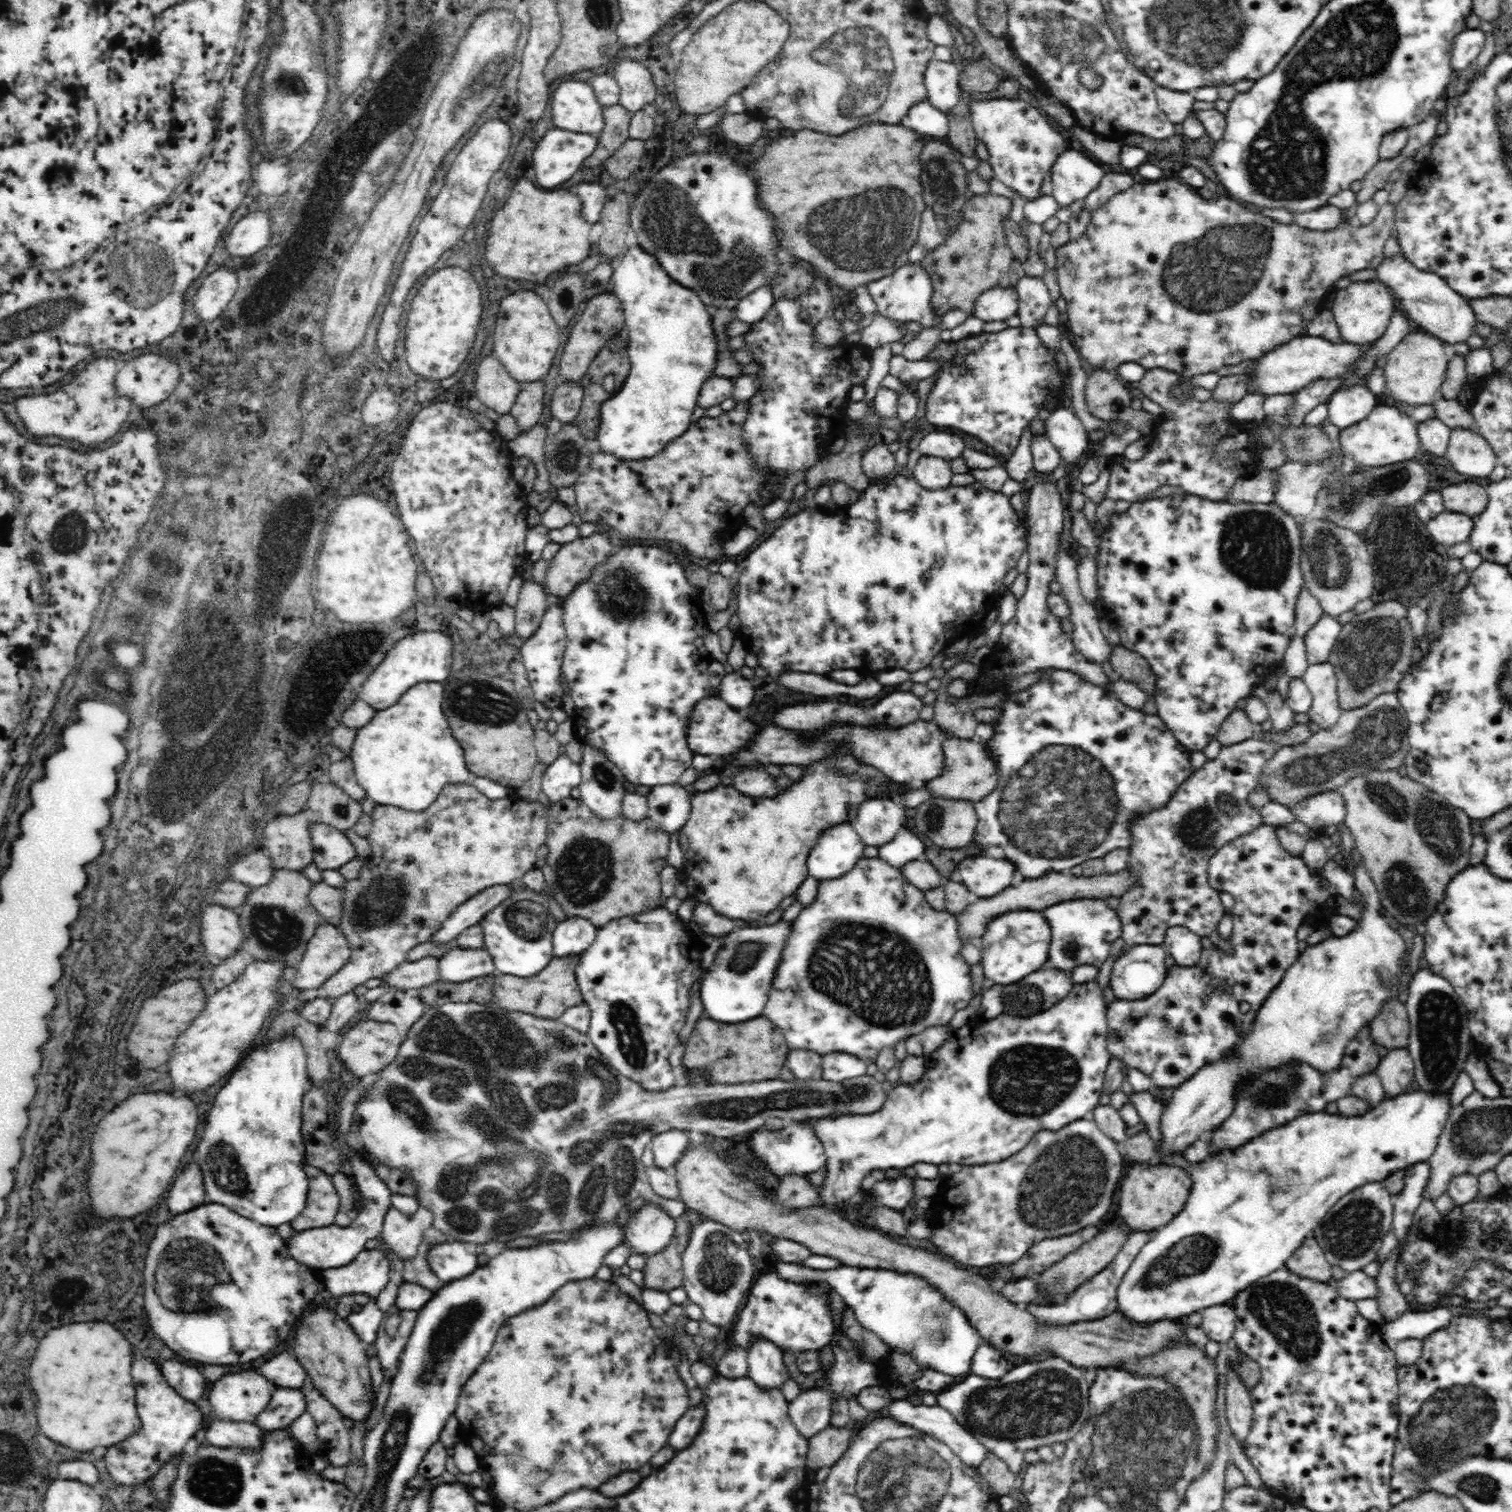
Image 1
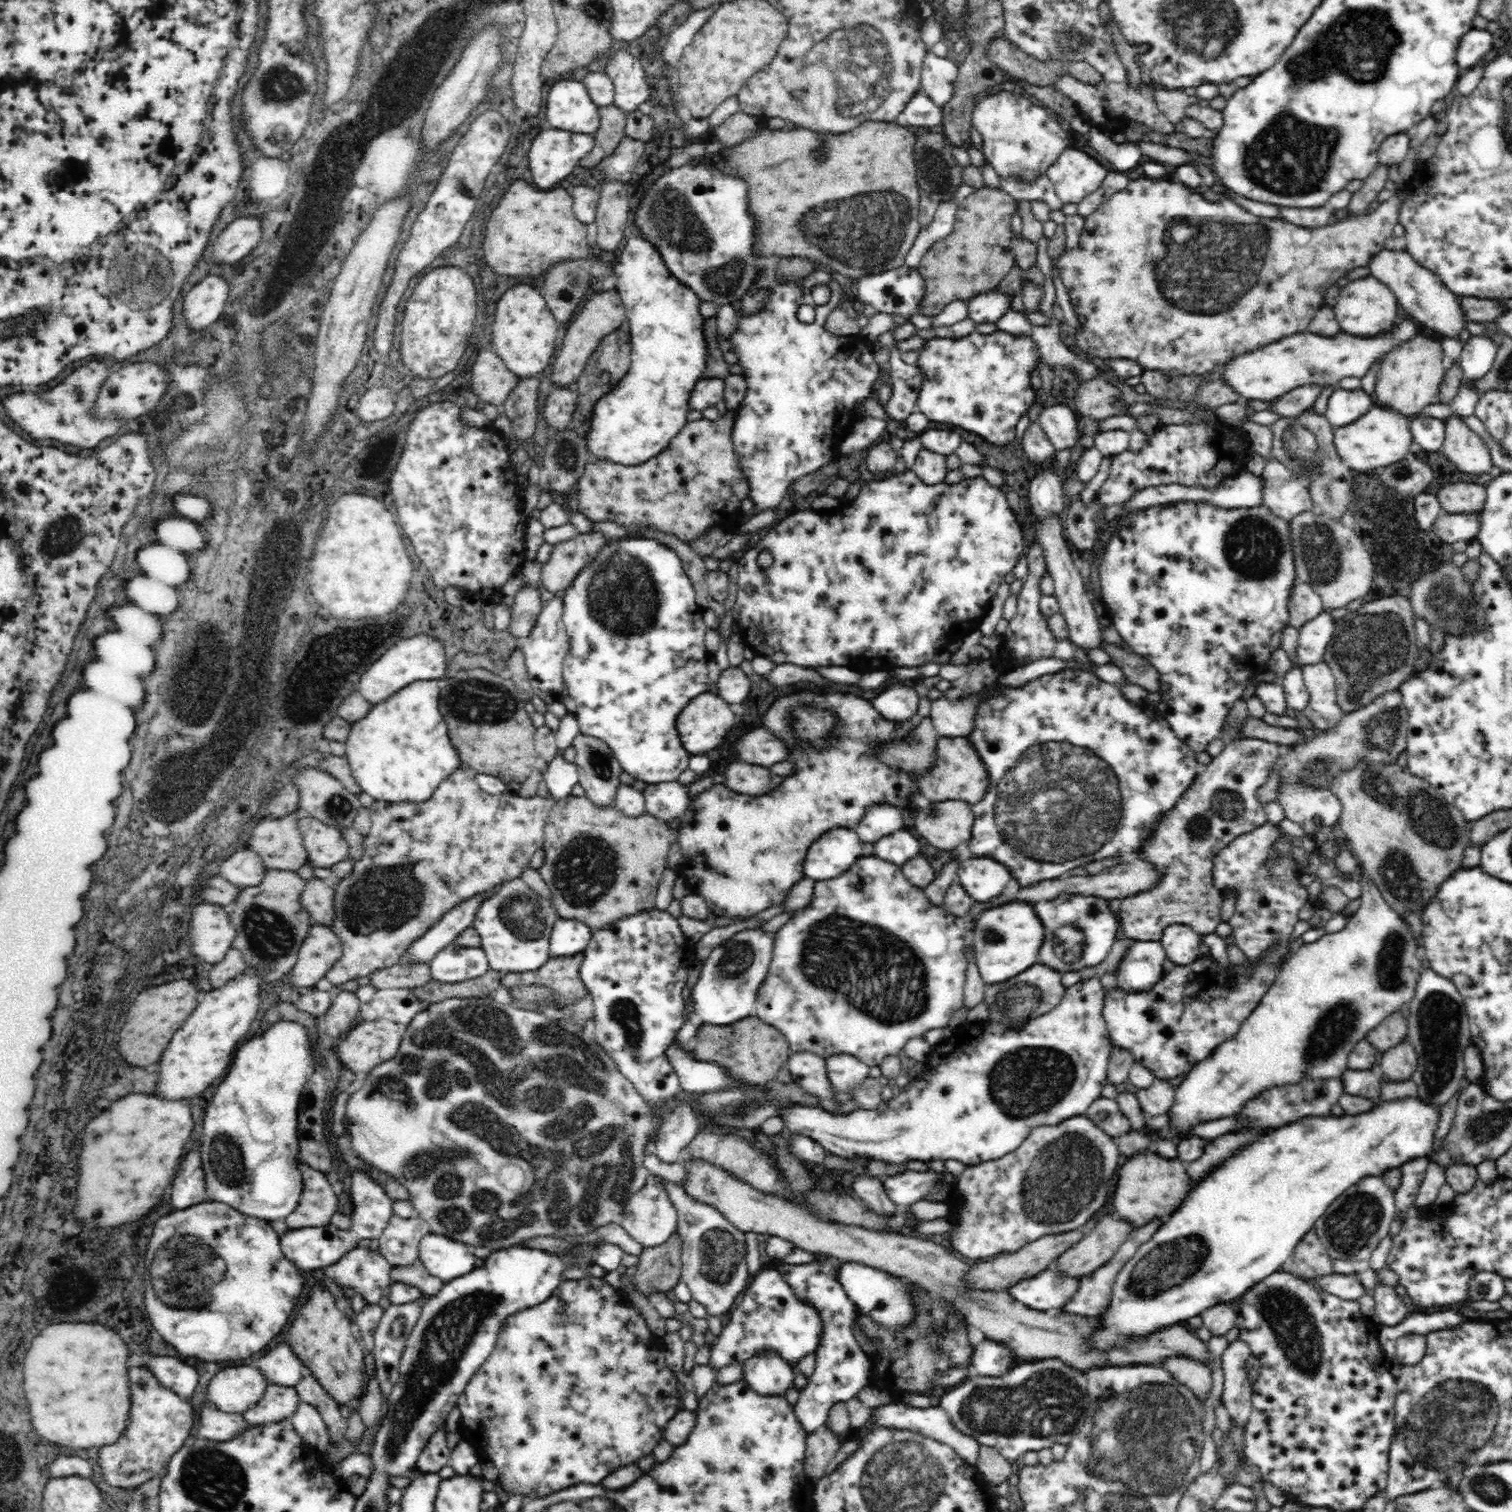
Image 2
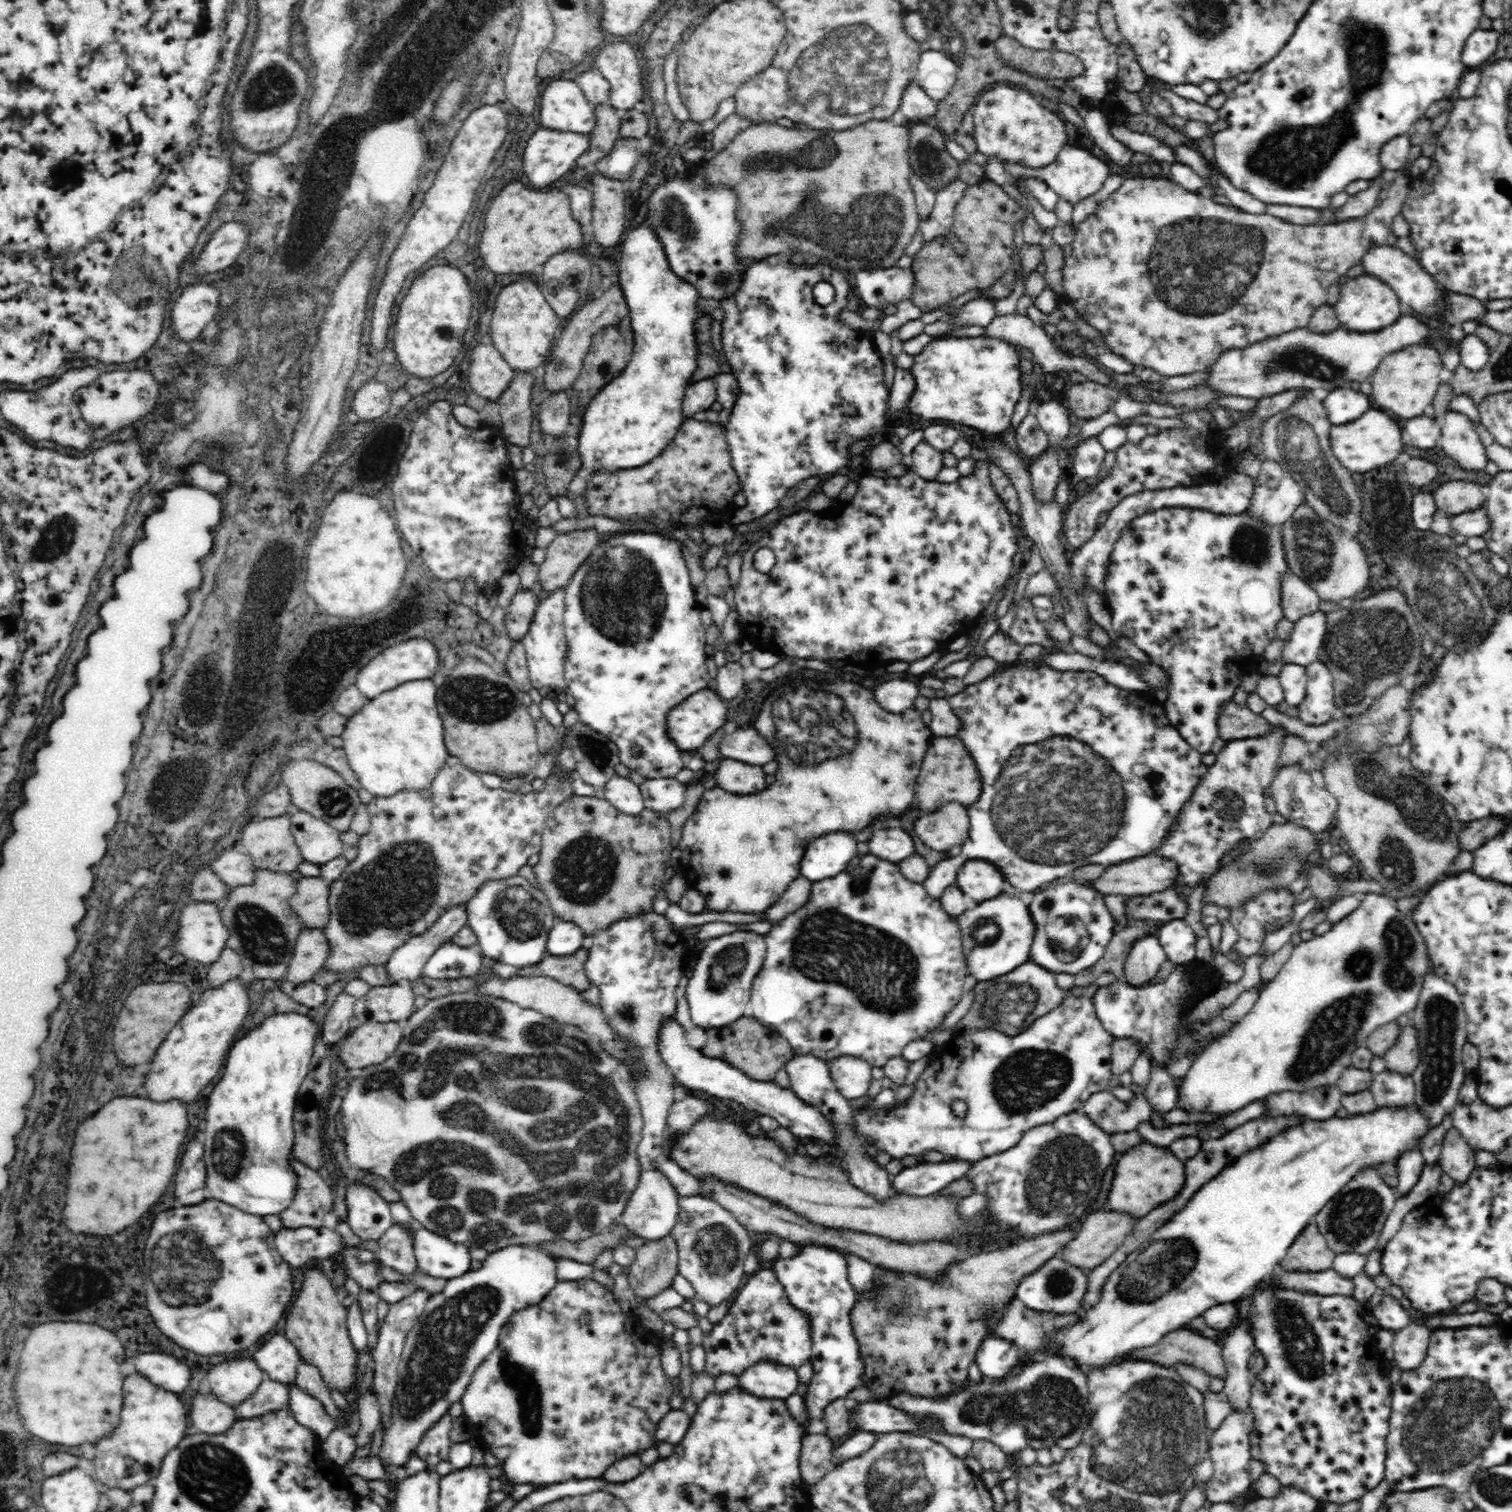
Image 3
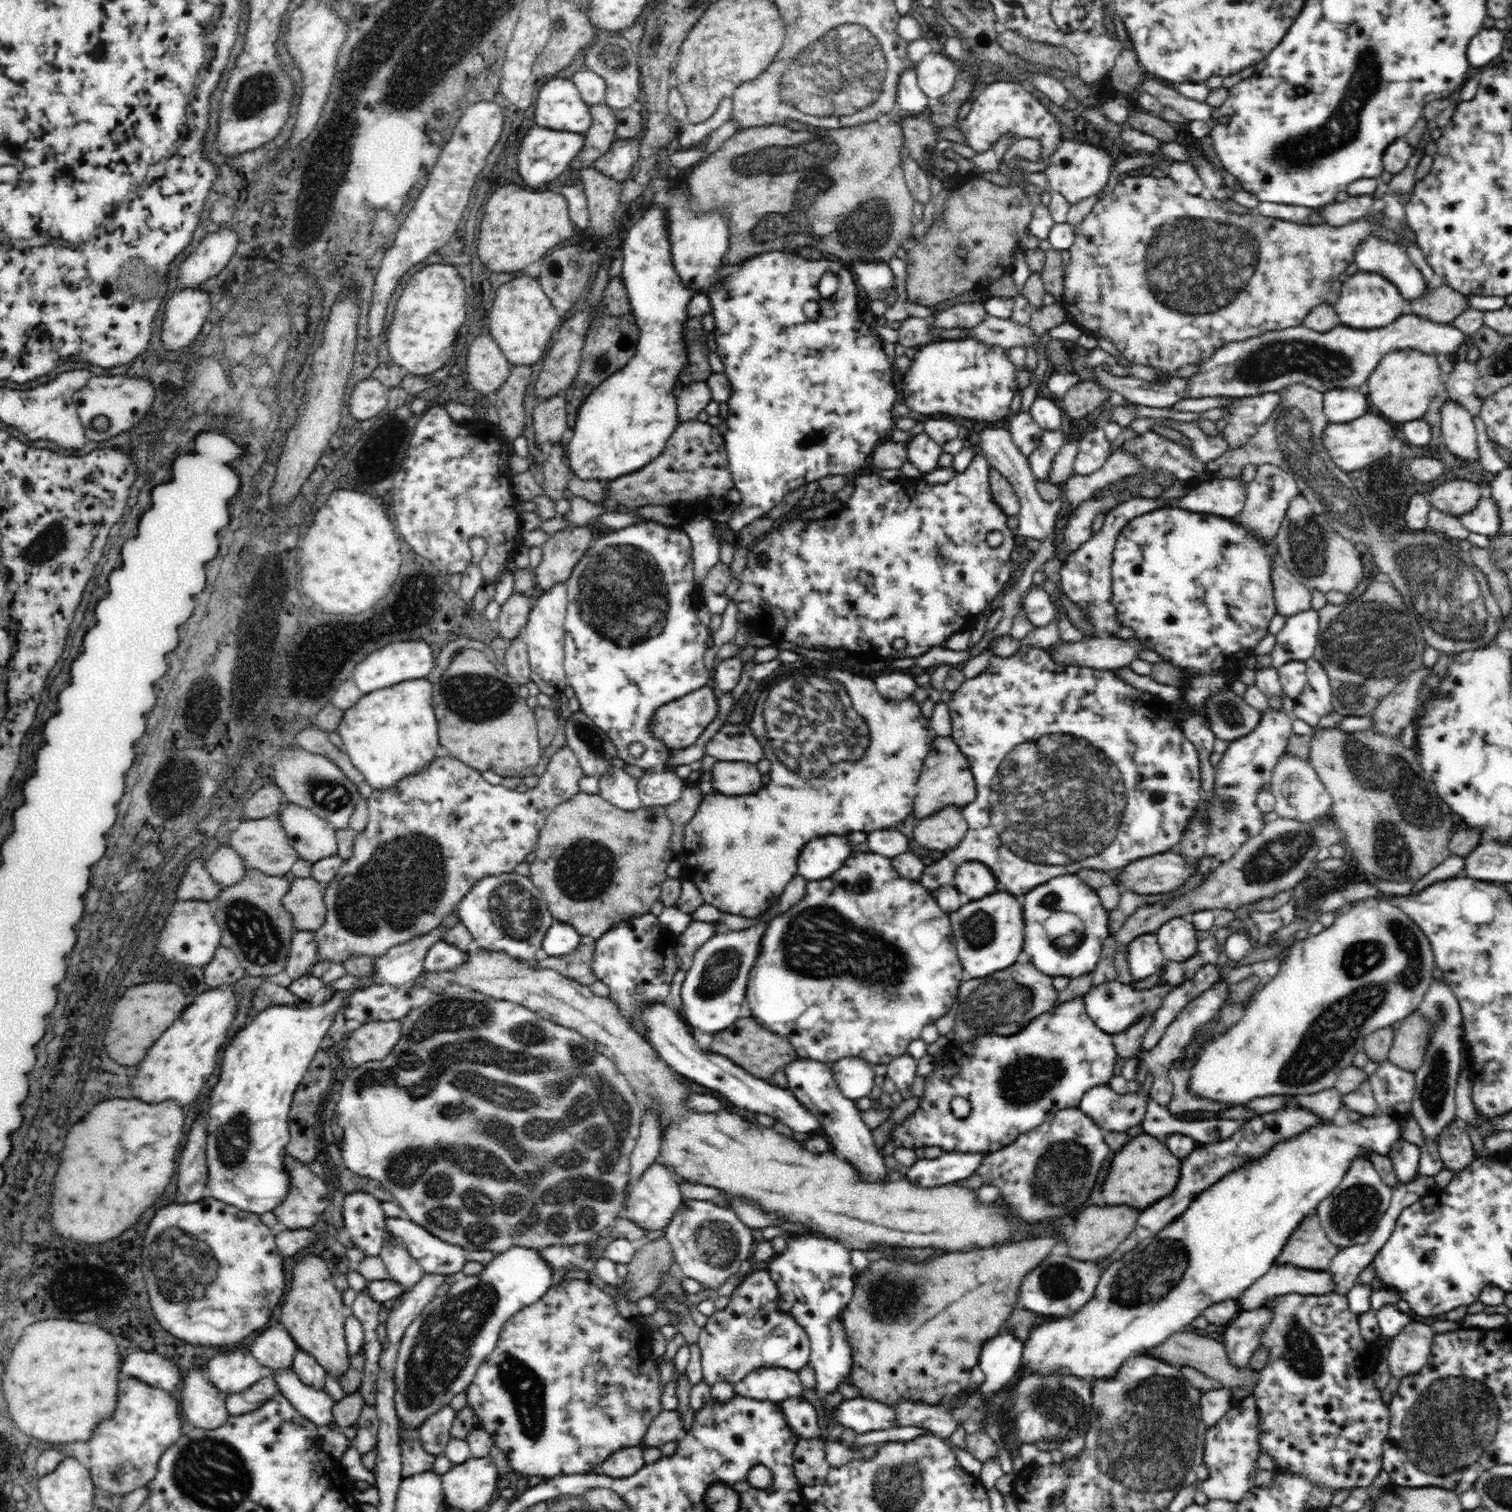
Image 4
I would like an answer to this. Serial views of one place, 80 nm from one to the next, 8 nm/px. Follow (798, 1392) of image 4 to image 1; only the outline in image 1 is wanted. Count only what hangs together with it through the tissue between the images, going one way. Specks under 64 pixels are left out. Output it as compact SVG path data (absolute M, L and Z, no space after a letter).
M755 1337L748 1351L748 1377L760 1388L777 1388L791 1378L782 1359L782 1350L762 1337Z

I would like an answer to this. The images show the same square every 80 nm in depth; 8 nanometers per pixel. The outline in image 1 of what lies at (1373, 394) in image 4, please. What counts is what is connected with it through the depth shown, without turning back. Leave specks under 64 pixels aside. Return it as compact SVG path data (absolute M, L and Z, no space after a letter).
M1412 332L1405 336L1388 356L1386 356L1386 388L1394 392L1398 400L1412 406L1432 404L1440 395L1441 385L1446 376L1448 359L1444 351L1445 342L1434 335Z

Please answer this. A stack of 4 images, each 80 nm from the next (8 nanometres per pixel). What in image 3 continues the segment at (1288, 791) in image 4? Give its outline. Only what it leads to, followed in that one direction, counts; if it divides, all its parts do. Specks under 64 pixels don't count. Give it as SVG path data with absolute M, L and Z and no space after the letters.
M1298 765L1285 766L1275 776L1271 786L1277 812L1289 822L1298 827L1310 829L1310 832L1319 833L1326 829L1333 829L1335 812L1338 801L1318 780L1302 771Z

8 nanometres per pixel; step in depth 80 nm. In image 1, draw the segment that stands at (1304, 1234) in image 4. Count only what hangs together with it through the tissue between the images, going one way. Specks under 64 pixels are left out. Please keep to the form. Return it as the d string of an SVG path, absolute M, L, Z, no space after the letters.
M1314 1238L1306 1240L1302 1248L1298 1247L1298 1252L1287 1261L1286 1268L1294 1275L1321 1283L1331 1280L1333 1270Z

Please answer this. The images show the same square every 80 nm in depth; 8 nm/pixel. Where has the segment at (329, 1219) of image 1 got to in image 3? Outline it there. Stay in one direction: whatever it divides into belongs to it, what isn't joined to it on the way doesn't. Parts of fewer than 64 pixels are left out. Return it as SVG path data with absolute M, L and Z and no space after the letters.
M296 1158L290 1160L297 1176L297 1190L294 1204L280 1214L285 1228L323 1227L324 1216L333 1210L334 1196L324 1177L318 1170Z

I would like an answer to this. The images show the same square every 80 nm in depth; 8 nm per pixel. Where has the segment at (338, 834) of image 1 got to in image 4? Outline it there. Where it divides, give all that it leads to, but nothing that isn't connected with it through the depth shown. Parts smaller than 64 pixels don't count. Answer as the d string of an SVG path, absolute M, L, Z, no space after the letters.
M287 802L280 809L278 817L288 842L298 851L299 858L313 864L338 855L337 829L317 813Z

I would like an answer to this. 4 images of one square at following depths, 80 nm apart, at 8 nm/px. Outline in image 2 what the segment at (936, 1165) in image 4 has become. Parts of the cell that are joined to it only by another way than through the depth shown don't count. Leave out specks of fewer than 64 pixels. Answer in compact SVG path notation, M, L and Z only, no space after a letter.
M921 1160L908 1162L908 1170L886 1178L886 1196L898 1206L908 1206L922 1200L930 1188L940 1180L940 1173L932 1171L929 1164Z

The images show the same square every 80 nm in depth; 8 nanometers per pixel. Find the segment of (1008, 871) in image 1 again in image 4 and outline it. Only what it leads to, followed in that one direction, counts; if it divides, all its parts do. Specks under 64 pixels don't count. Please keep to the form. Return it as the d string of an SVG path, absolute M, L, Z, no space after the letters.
M966 862L956 870L956 888L958 892L966 894L966 901L980 900L982 897L994 894L994 876L986 868L986 864L978 862Z

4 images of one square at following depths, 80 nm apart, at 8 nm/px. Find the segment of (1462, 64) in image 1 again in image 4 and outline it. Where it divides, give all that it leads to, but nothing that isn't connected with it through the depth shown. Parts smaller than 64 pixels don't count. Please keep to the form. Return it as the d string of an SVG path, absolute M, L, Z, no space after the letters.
M1495 26L1478 31L1478 35L1470 40L1469 46L1466 48L1466 58L1469 60L1470 66L1480 68L1488 62L1498 60L1505 39L1505 34L1502 32Z

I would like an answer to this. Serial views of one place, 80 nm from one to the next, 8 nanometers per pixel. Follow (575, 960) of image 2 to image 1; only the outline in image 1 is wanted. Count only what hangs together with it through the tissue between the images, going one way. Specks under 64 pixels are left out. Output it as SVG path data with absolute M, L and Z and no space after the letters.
M579 955L554 957L544 970L533 977L522 978L497 973L492 984L491 1002L498 1004L500 1008L516 1009L544 1019L560 1020L560 1016L567 1008L583 1003L582 994L574 977L574 968L578 960Z

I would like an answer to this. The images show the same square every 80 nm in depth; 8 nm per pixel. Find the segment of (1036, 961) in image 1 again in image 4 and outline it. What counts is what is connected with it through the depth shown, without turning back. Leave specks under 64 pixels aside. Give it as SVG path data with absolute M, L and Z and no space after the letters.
M996 892L980 900L966 901L956 912L951 912L951 927L959 962L967 978L978 979L1008 968L1023 957L1023 906L1016 896L1008 892Z

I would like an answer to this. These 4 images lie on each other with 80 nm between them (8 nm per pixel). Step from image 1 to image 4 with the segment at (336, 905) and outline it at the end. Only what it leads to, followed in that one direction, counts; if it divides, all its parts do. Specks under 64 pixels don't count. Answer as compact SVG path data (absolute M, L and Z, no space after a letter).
M313 877L296 878L282 897L284 908L292 915L298 931L317 931L326 920L327 908L323 900L325 885Z

